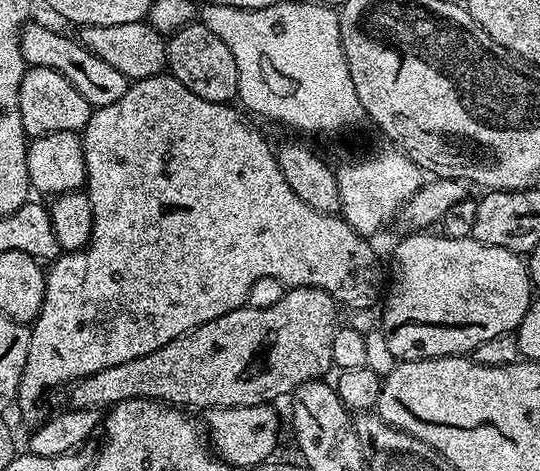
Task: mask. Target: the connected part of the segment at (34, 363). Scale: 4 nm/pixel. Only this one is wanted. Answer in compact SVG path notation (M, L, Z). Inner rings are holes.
M161 74L129 83L126 94L122 94L118 102L110 102L110 106L102 106L93 111L88 124L82 129L82 143L86 162L84 178L94 226L86 247L57 256L51 261L44 277L44 305L30 325L30 350L26 354L26 366L22 370L16 391L18 408L20 404L26 419L37 419L36 407L51 388L63 389L90 374L98 374L98 370L122 366L122 362L130 362L130 358L142 358L142 354L154 354L158 346L166 346L166 342L214 318L222 318L222 314L230 314L235 308L245 307L250 286L254 286L258 278L278 278L288 288L326 290L326 294L330 294L337 305L343 307L344 304L348 308L372 308L375 304L377 307L386 288L386 268L385 265L384 268L380 265L375 250L368 245L371 243L359 236L344 221L343 216L319 212L314 210L314 206L306 206L306 202L302 202L302 198L298 198L294 190L290 190L286 178L282 178L273 145L264 141L263 134L247 120L249 117L239 107L232 107L236 106L231 103L206 102L206 98L198 98L198 94L186 90L186 86L182 86L182 82L178 82L170 74Z

